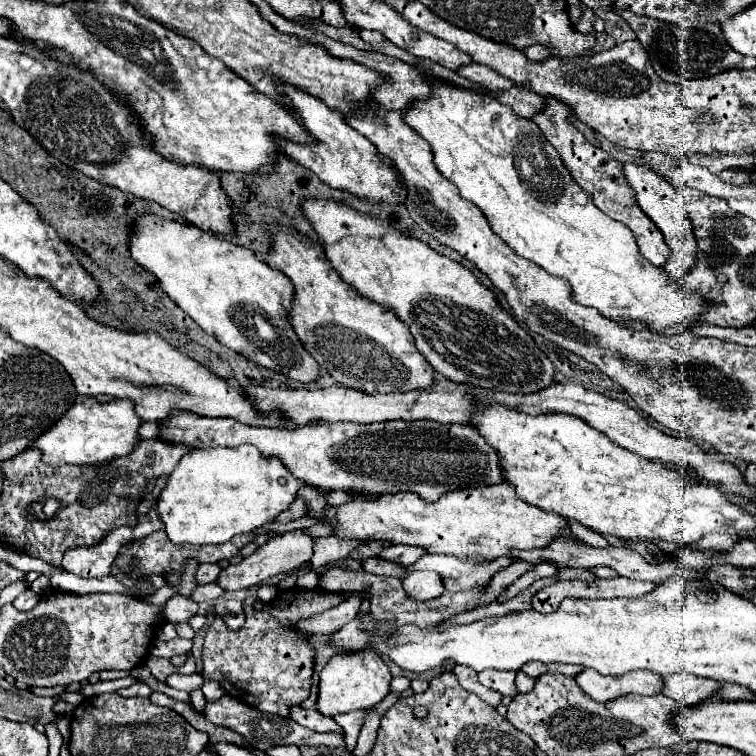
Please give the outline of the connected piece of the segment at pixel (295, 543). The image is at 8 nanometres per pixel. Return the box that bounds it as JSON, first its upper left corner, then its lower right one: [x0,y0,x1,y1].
[218,530,314,590]

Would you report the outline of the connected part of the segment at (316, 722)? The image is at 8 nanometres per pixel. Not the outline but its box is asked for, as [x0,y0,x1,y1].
[292,706,344,734]

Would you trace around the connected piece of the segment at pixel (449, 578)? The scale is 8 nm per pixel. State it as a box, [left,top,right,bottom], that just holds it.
[410,554,506,592]

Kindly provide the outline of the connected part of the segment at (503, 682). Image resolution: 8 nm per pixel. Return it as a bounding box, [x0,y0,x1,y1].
[478,670,516,696]

